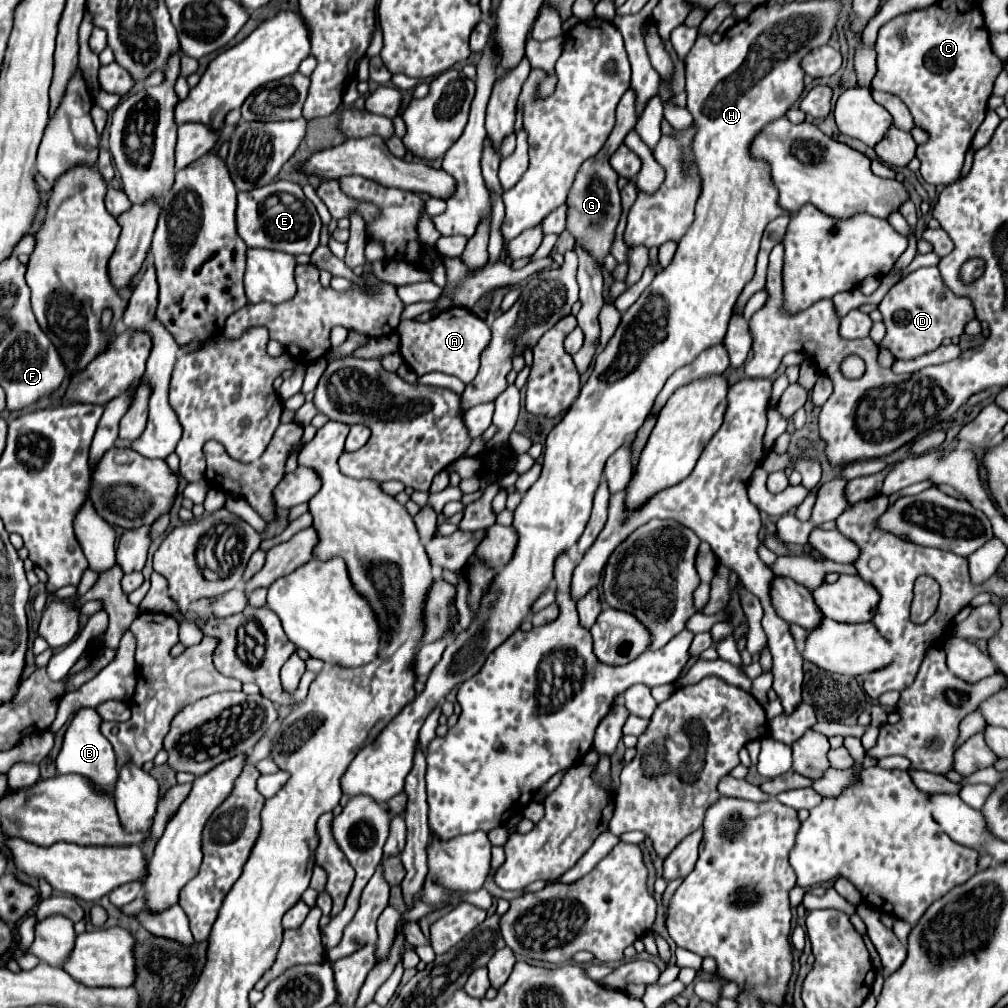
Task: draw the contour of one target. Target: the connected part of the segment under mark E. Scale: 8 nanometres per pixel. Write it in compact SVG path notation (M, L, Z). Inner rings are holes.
M274 181L266 187L248 193L238 193L236 225L238 235L244 239L248 247L264 247L292 255L310 255L318 245L322 221L316 213L316 207L304 197L302 187L298 183Z

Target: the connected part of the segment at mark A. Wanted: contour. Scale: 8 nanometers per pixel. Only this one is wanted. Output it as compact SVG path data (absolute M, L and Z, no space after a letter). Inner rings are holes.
M462 307L444 309L438 315L434 315L428 323L402 321L398 325L398 335L400 335L400 355L416 375L440 371L446 375L454 375L464 383L470 383L476 377L480 367L480 353L490 341L488 325L472 311Z

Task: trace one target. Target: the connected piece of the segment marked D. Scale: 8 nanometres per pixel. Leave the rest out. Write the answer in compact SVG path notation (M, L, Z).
M938 267L918 269L898 281L882 299L878 311L882 313L886 325L882 347L886 347L896 359L916 359L932 349L938 349L944 339L960 337L964 325L974 319L972 301L968 301L968 297L956 297L944 285Z

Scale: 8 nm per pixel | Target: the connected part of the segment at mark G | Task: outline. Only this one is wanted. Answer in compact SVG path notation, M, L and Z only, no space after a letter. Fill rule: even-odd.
M628 89L624 93L624 97L618 103L616 109L616 127L612 131L612 135L608 137L608 143L600 149L598 155L590 157L588 161L584 161L576 173L576 179L572 183L572 189L568 191L566 197L566 205L568 205L568 225L566 231L574 237L574 241L584 241L584 245L588 245L588 253L592 253L592 257L596 257L596 263L600 265L600 269L604 267L604 257L610 255L612 249L612 237L620 219L620 193L618 193L618 173L610 167L608 159L610 155L624 143L624 137L634 129L638 117L636 117L636 93L632 93L632 89Z

